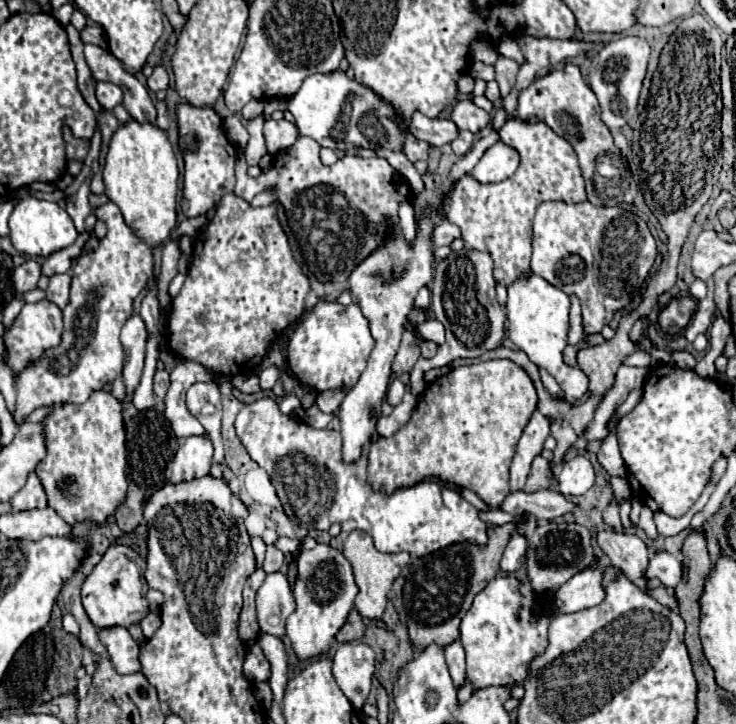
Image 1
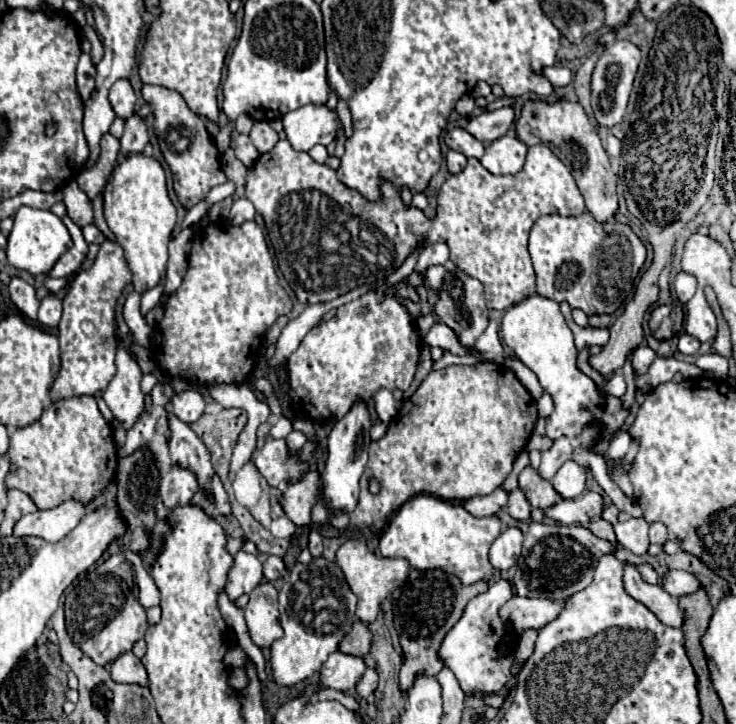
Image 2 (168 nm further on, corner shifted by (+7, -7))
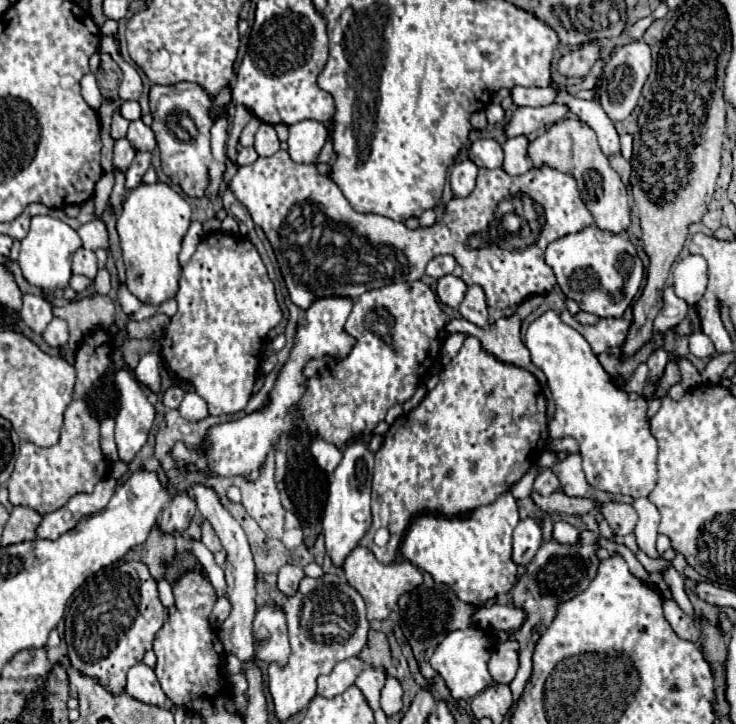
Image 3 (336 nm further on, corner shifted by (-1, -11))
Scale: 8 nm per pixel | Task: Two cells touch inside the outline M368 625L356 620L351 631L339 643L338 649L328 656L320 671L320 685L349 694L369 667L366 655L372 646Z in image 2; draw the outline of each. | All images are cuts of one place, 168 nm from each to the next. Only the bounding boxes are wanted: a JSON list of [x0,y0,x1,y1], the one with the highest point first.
[[338,620,372,658],[320,649,369,694]]

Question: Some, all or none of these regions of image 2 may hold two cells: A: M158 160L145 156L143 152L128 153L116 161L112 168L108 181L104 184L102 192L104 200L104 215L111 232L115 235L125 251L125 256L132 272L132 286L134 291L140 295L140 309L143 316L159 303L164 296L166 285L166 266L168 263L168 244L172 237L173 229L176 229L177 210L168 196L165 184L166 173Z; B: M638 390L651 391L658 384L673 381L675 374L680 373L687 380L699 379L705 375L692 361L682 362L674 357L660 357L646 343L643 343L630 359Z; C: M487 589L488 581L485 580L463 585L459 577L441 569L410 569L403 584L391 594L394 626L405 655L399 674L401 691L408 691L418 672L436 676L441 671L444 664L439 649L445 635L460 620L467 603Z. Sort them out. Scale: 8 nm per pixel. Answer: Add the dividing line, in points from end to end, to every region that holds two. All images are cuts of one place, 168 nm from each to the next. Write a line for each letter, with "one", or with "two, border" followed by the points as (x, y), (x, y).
A: two, border (164, 273), (155, 285), (140, 295)
B: two, border (658, 355), (652, 360), (648, 369), (642, 375), (636, 377)
C: one

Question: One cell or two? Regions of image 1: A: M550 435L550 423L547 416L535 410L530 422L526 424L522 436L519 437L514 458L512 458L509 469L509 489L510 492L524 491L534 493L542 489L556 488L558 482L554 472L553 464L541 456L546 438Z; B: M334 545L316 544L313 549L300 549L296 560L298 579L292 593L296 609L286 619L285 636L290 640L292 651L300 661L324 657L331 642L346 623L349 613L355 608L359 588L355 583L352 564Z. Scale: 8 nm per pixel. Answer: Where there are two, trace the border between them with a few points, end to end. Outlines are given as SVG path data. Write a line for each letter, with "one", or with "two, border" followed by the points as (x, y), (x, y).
A: two, border (540, 455), (538, 454), (531, 461), (522, 487), (523, 489)
B: one

